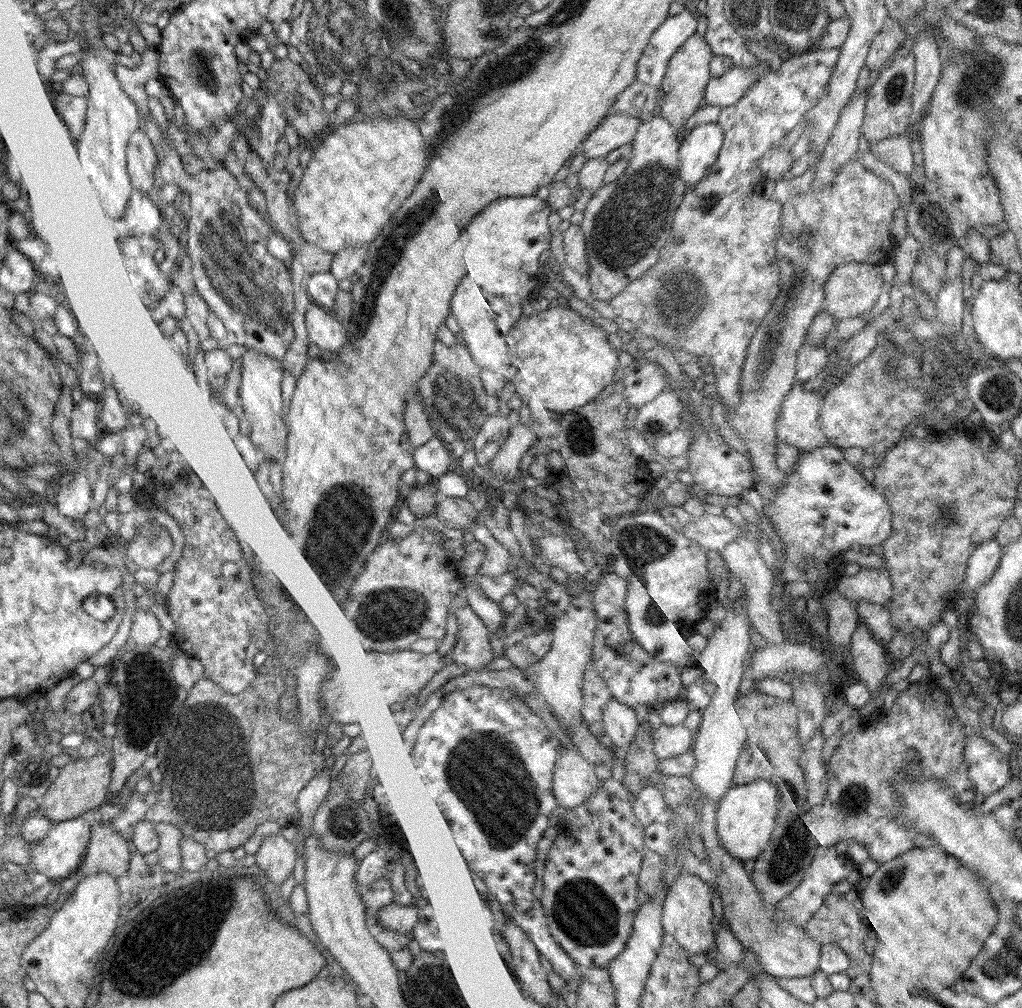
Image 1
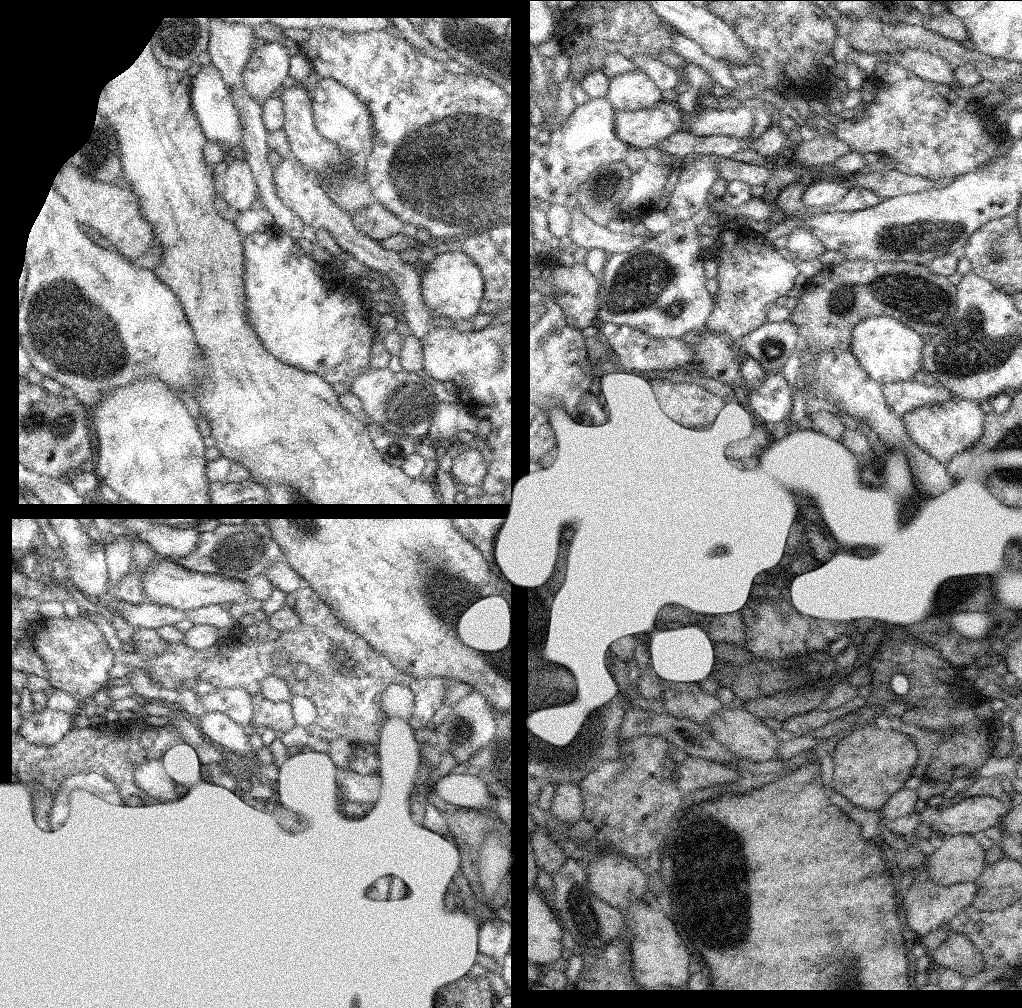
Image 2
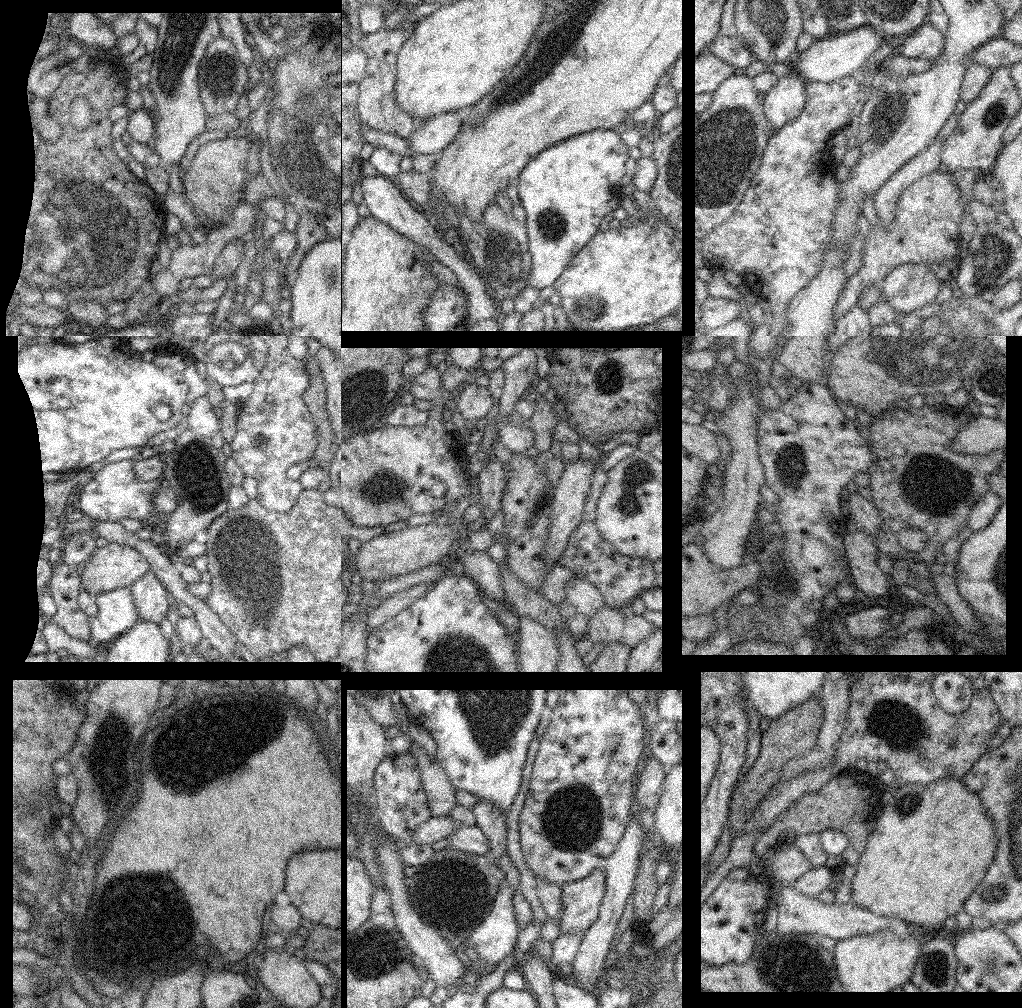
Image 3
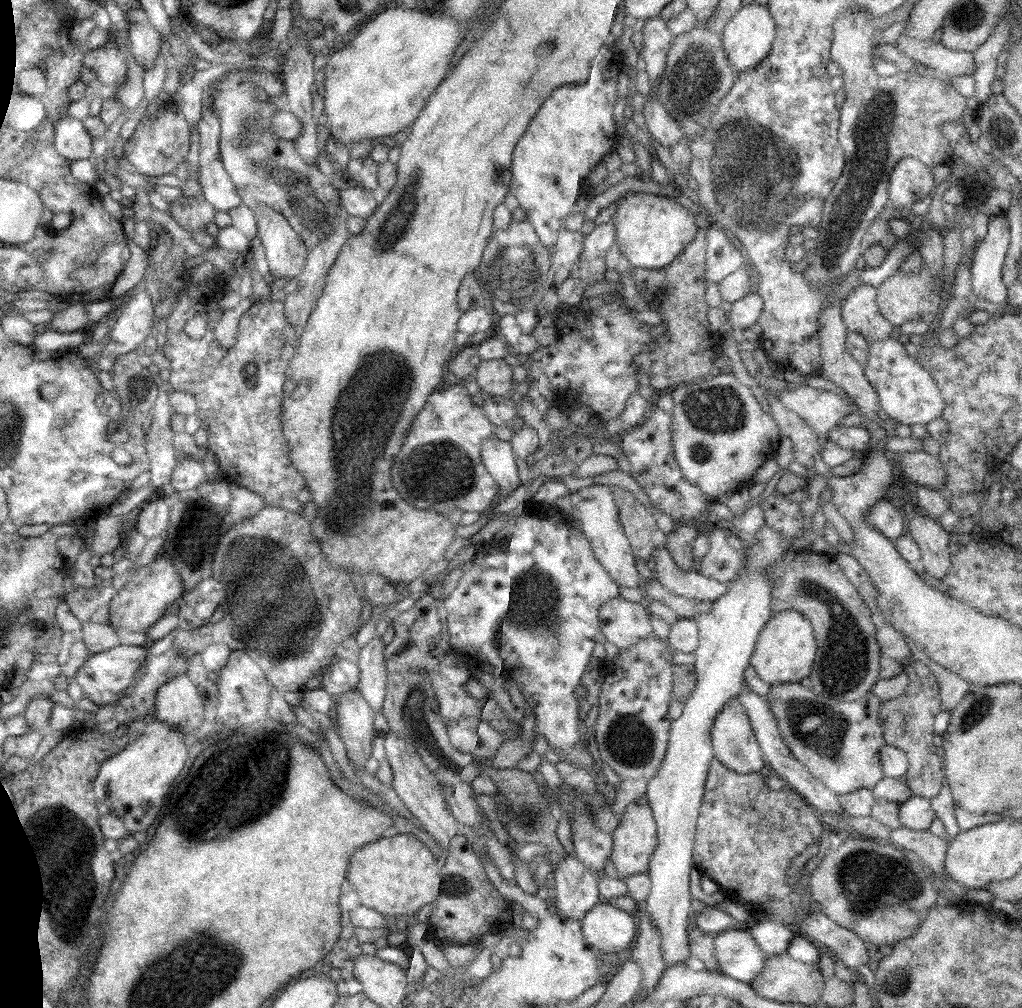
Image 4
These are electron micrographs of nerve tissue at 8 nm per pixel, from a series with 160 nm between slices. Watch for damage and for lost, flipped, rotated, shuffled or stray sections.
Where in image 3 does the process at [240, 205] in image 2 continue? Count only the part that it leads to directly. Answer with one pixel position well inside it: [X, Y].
[703, 76]

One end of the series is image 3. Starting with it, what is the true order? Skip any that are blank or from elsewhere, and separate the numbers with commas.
3, 1, 4, 2

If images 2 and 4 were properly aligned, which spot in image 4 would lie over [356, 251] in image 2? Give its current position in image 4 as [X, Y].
[642, 131]

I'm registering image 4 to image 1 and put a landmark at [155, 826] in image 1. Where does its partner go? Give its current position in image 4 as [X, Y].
[219, 654]

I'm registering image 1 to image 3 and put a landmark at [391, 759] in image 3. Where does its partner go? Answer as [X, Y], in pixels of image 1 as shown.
[367, 870]

